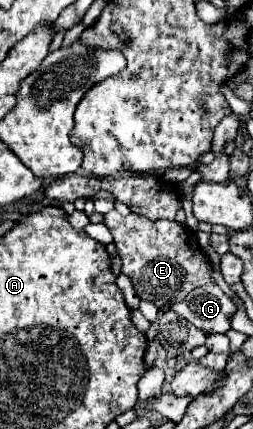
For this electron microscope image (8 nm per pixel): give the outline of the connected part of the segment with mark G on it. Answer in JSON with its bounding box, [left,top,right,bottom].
[171,284,235,334]

